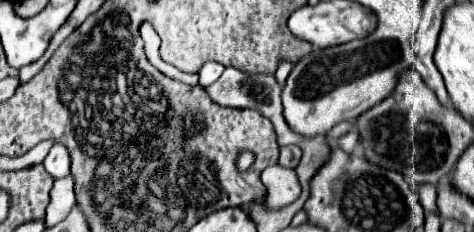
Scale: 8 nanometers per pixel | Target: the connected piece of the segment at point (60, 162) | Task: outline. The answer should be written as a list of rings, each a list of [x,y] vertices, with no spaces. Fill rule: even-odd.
[[[55,144],[47,158],[43,160],[43,166],[45,170],[53,176],[53,178],[65,178],[69,176],[69,166],[71,166],[71,160],[69,160],[69,150],[63,146],[63,144]]]

